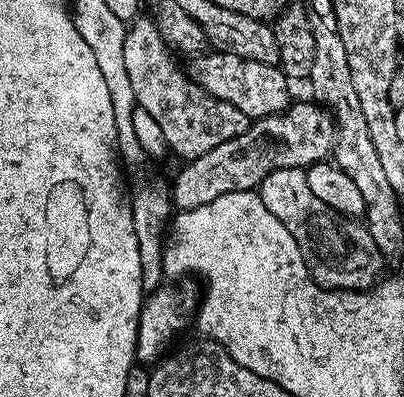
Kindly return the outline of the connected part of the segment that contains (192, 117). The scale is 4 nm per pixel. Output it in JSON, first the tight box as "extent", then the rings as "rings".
{"extent":[123,19,251,162],"rings":[[[134,19],[126,27],[123,62],[131,77],[131,90],[135,90],[137,107],[147,110],[147,114],[155,118],[159,130],[163,130],[166,149],[188,162],[219,146],[219,142],[227,142],[249,129],[251,117],[243,114],[243,110],[235,110],[231,102],[223,102],[201,89],[188,71],[177,65],[178,57],[160,36],[155,20],[141,19]]]}

